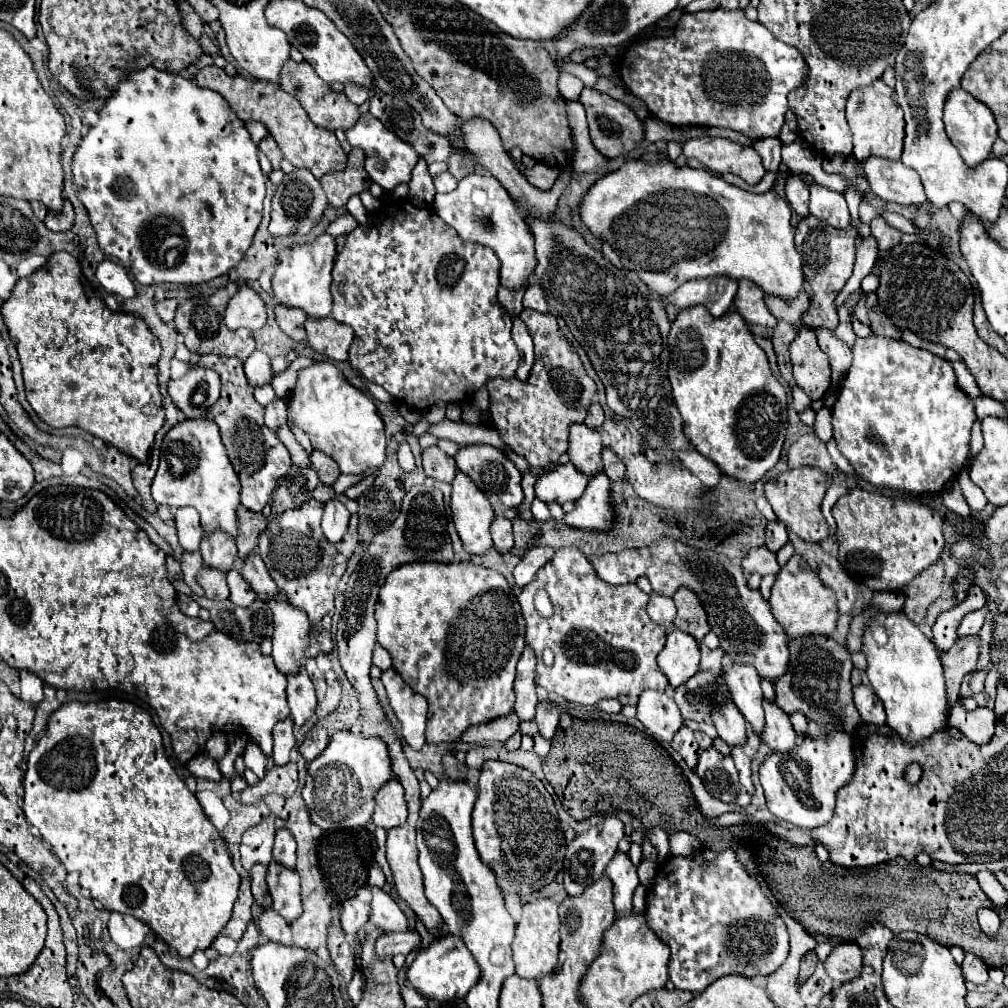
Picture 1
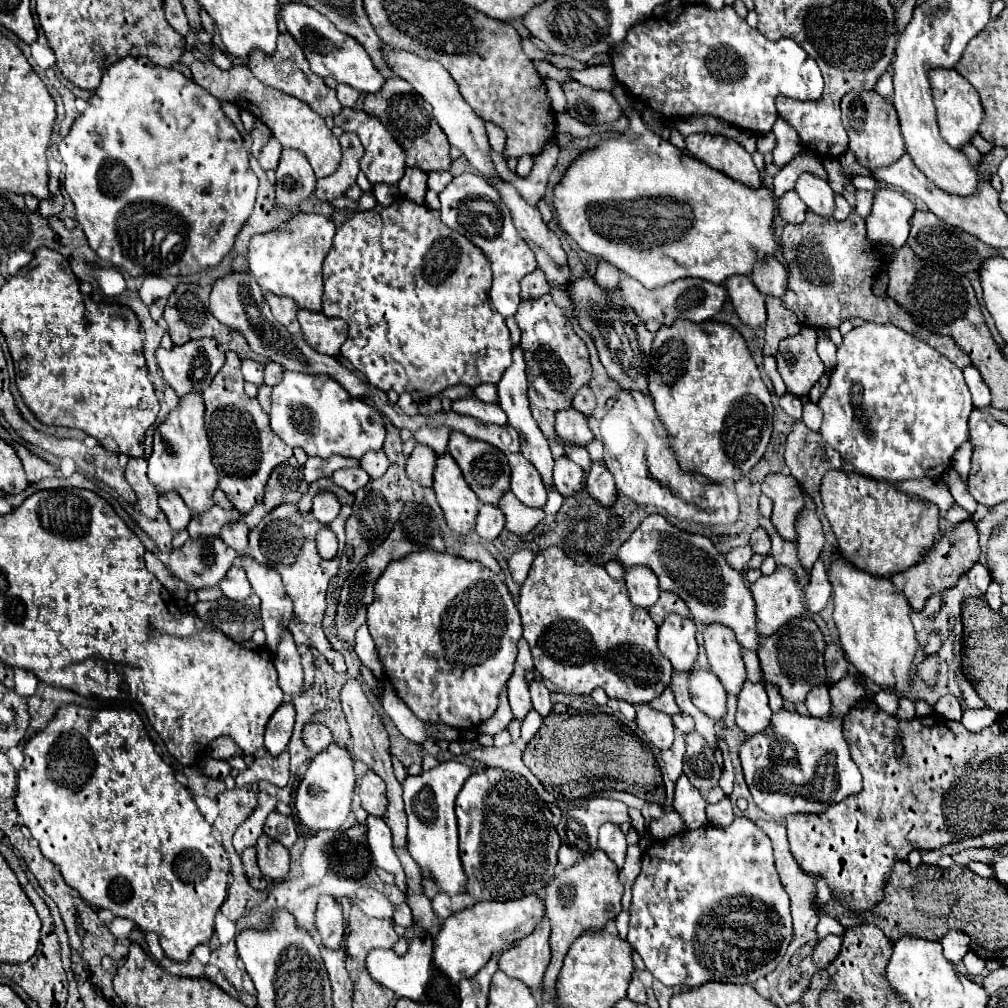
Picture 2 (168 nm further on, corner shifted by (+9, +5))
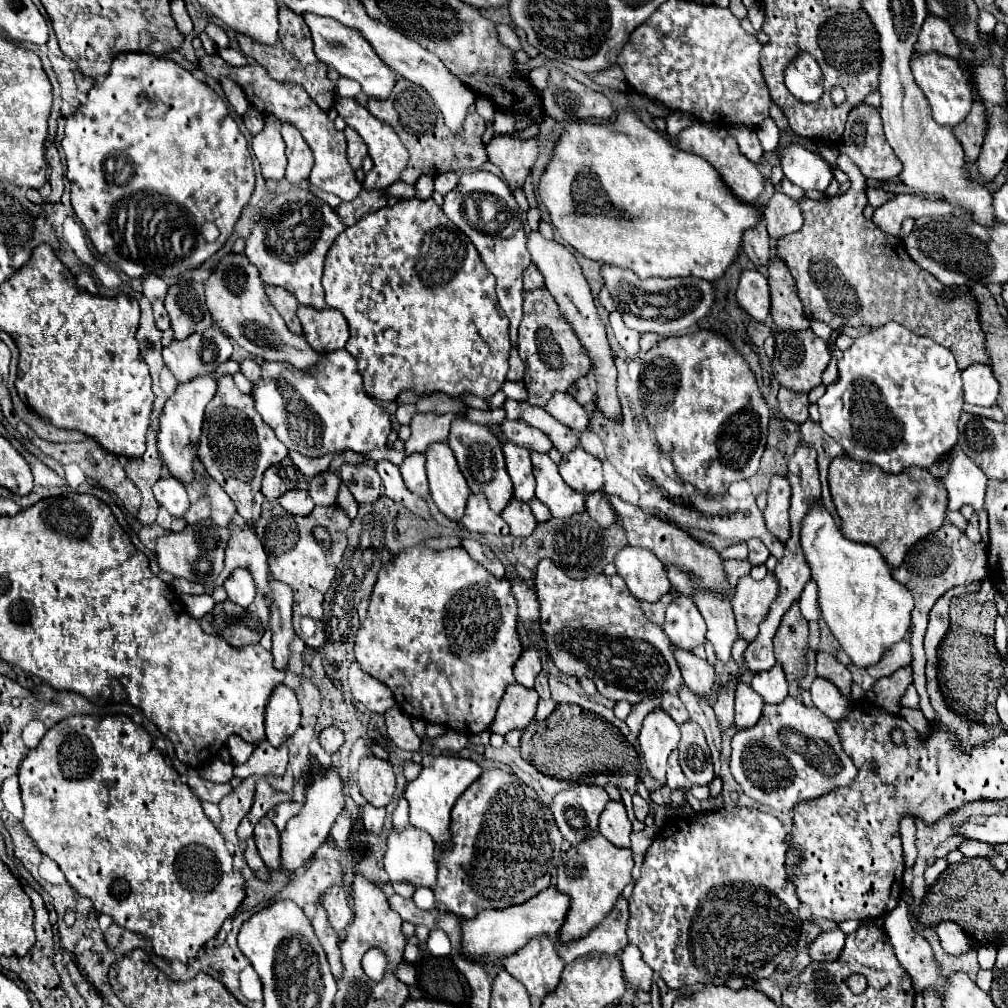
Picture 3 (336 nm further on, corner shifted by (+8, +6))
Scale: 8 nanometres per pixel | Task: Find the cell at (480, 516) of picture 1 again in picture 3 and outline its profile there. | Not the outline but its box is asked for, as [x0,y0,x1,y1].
[425,441,471,521]

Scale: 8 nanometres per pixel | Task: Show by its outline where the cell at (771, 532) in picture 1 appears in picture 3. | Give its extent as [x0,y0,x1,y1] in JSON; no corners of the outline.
[747,541,769,565]

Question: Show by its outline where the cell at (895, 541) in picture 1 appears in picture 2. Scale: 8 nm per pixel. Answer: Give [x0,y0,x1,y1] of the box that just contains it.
[822,470,940,578]

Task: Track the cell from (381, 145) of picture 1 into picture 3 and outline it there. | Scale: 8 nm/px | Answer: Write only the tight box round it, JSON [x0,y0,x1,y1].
[335,97,409,191]

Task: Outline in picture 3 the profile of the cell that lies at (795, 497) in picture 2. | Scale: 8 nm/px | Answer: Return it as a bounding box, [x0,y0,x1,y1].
[763,475,791,543]

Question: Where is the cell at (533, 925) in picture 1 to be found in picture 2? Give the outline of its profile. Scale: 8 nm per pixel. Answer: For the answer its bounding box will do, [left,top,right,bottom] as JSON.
[498,916,550,990]

